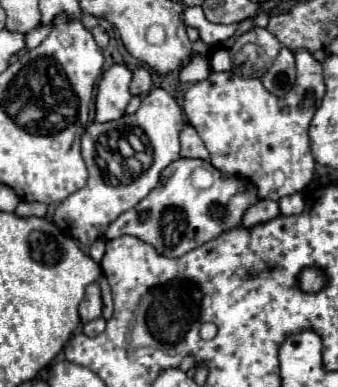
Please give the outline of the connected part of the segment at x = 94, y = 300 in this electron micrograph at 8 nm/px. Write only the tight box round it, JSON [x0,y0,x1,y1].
[80,284,102,322]

